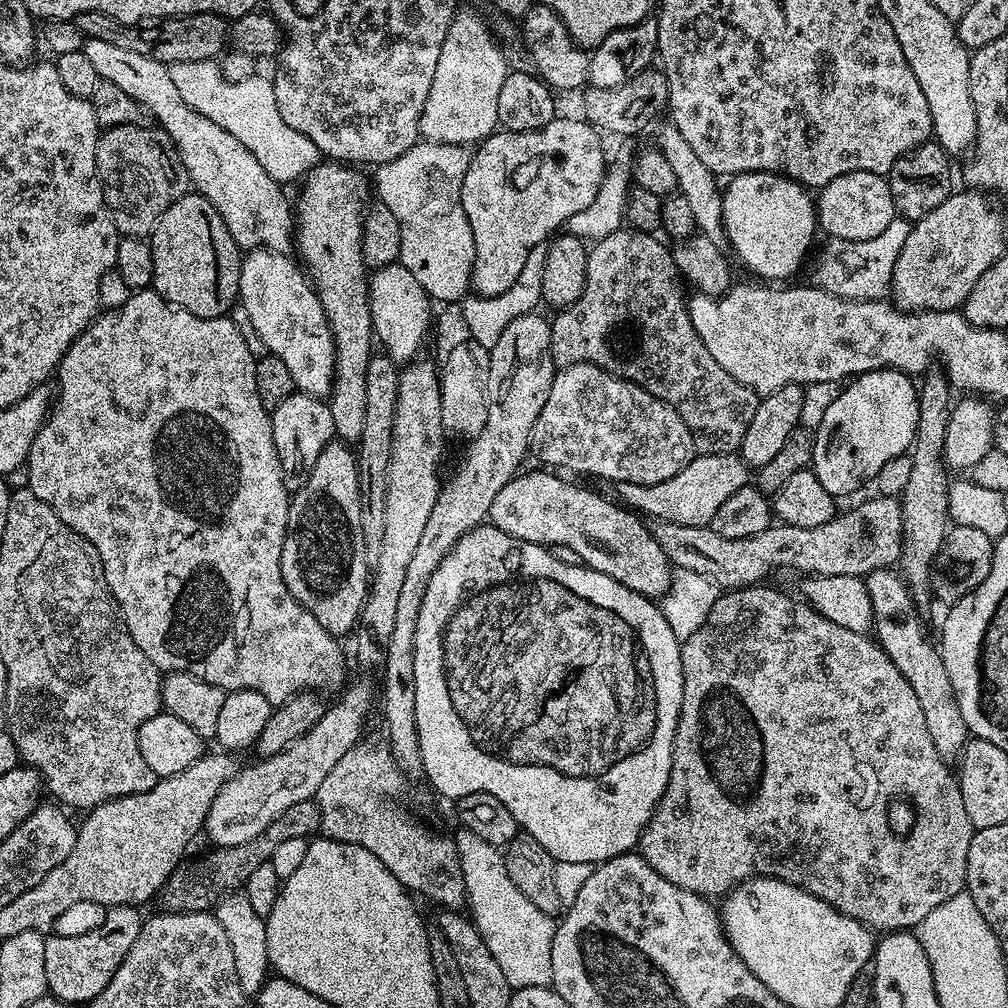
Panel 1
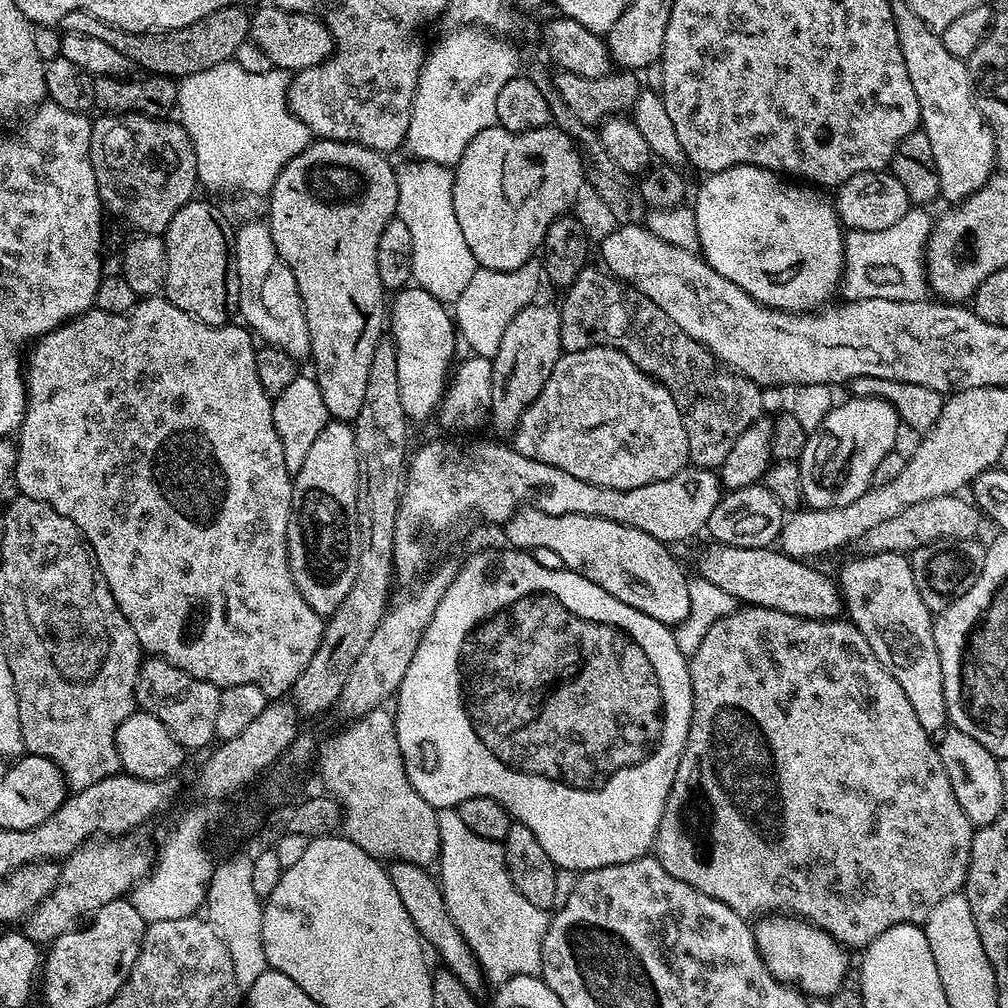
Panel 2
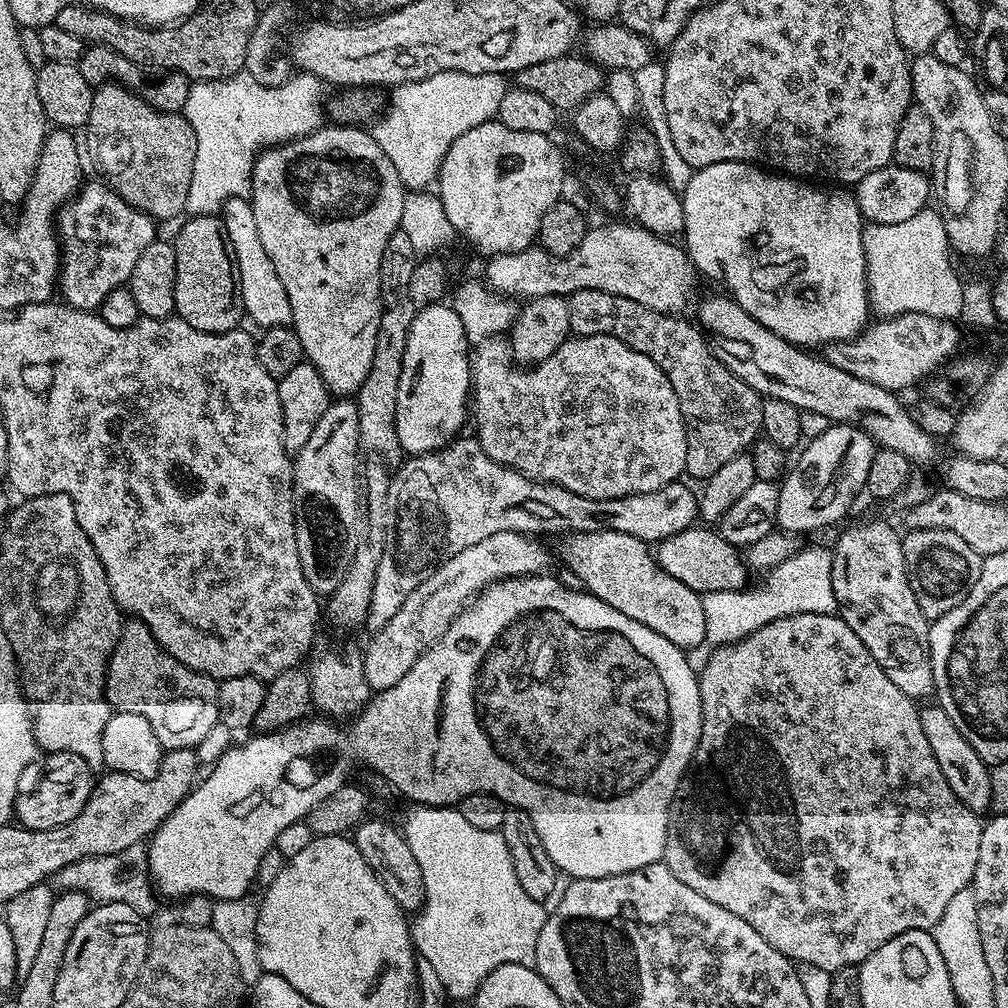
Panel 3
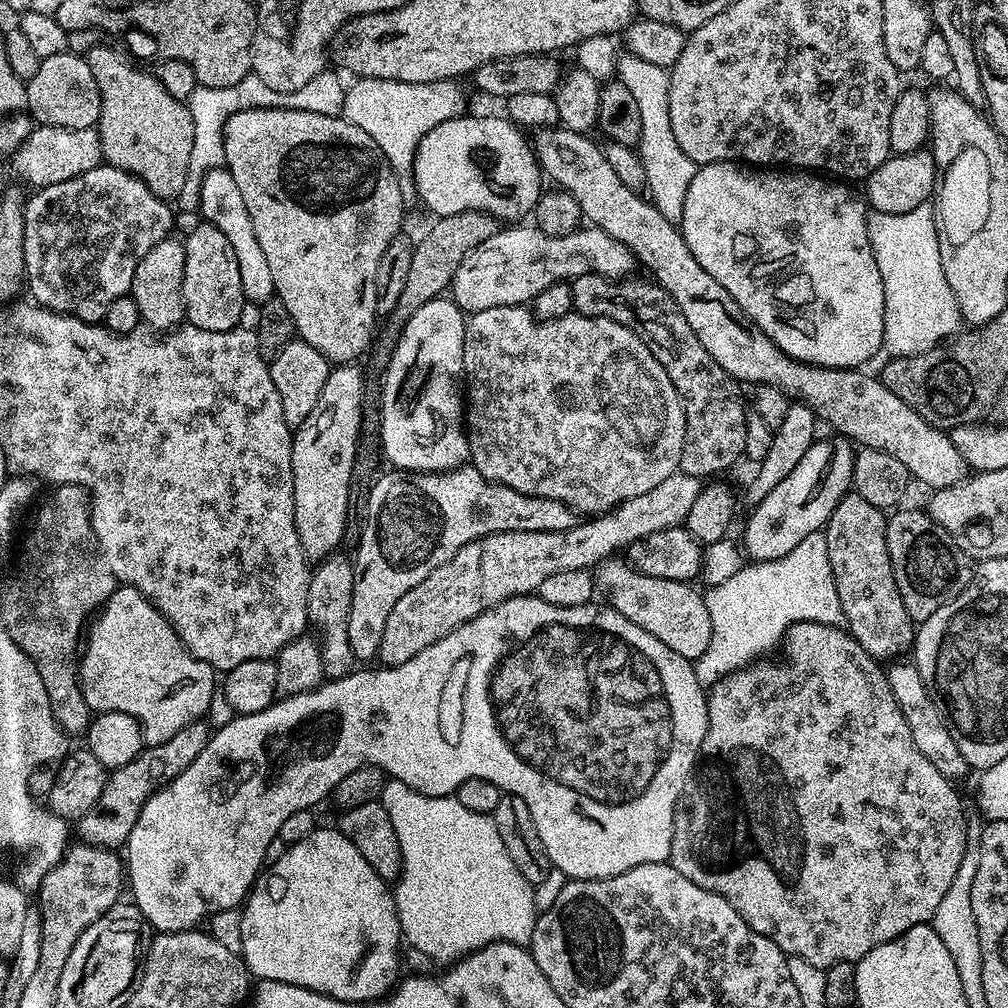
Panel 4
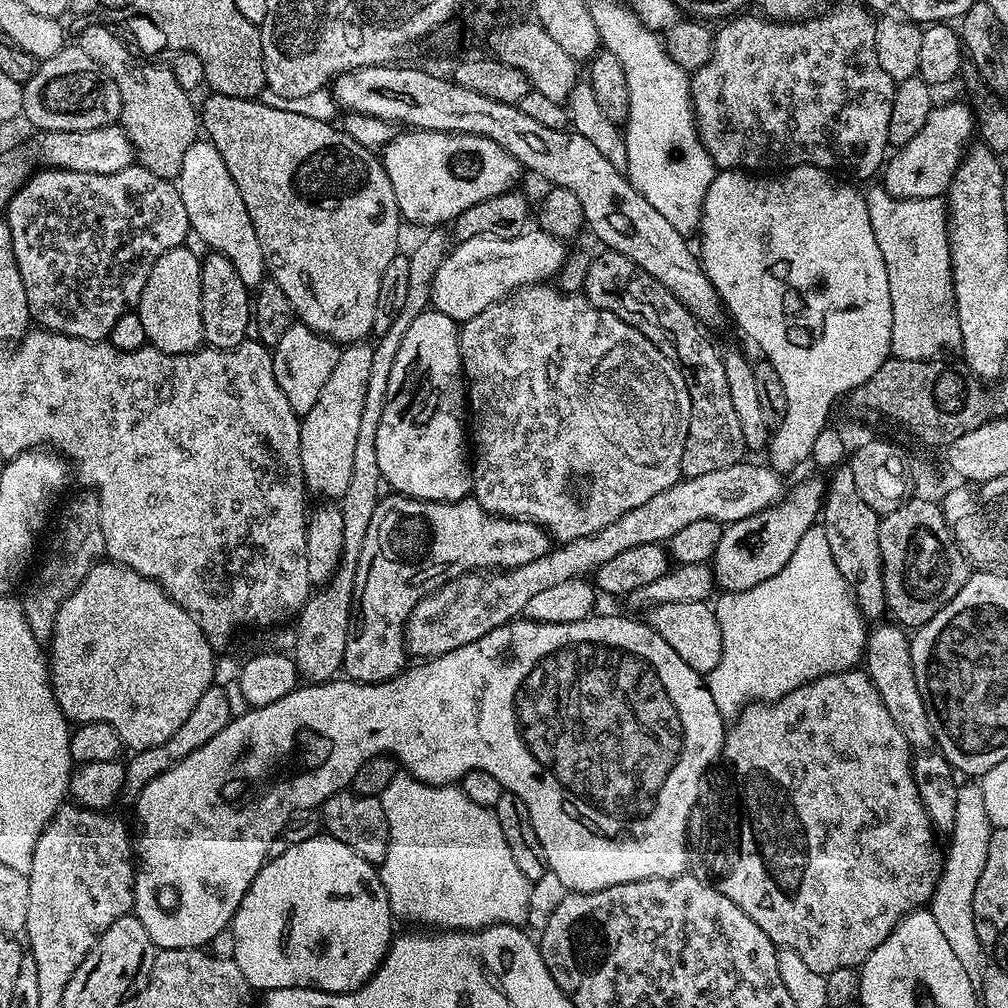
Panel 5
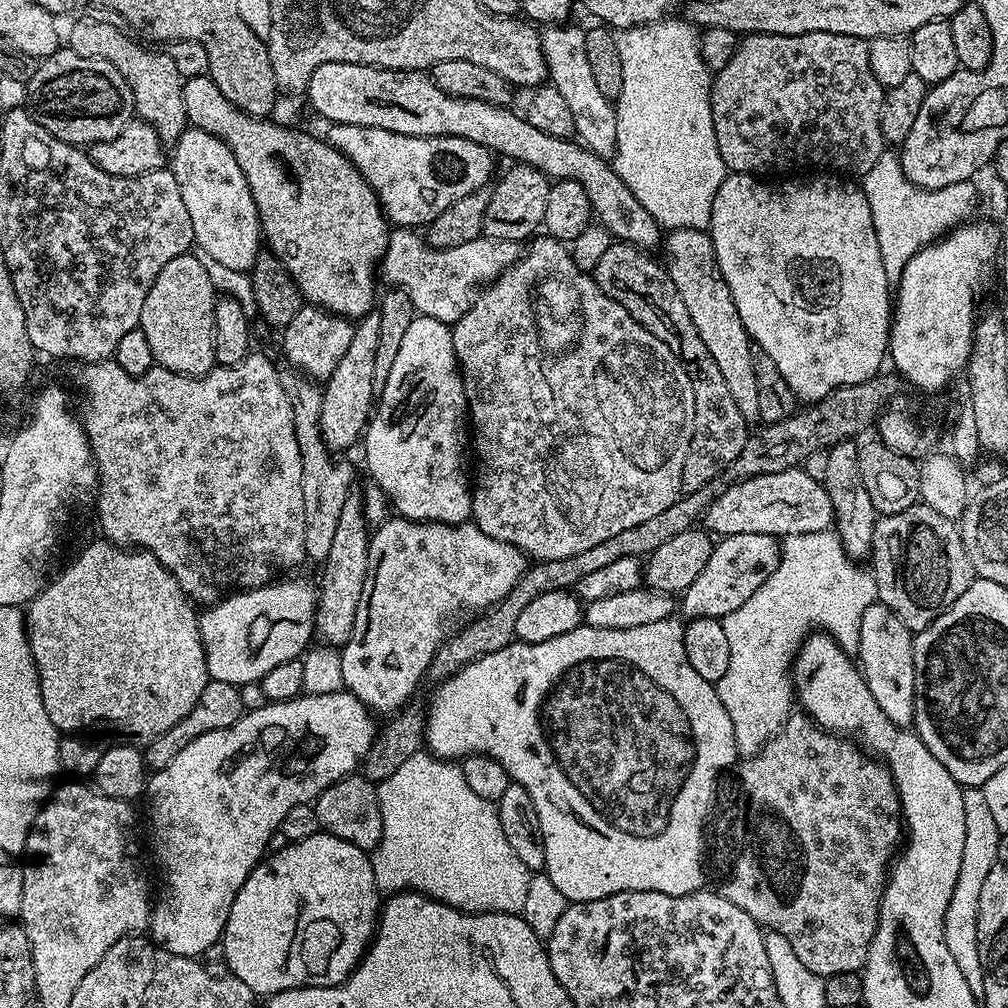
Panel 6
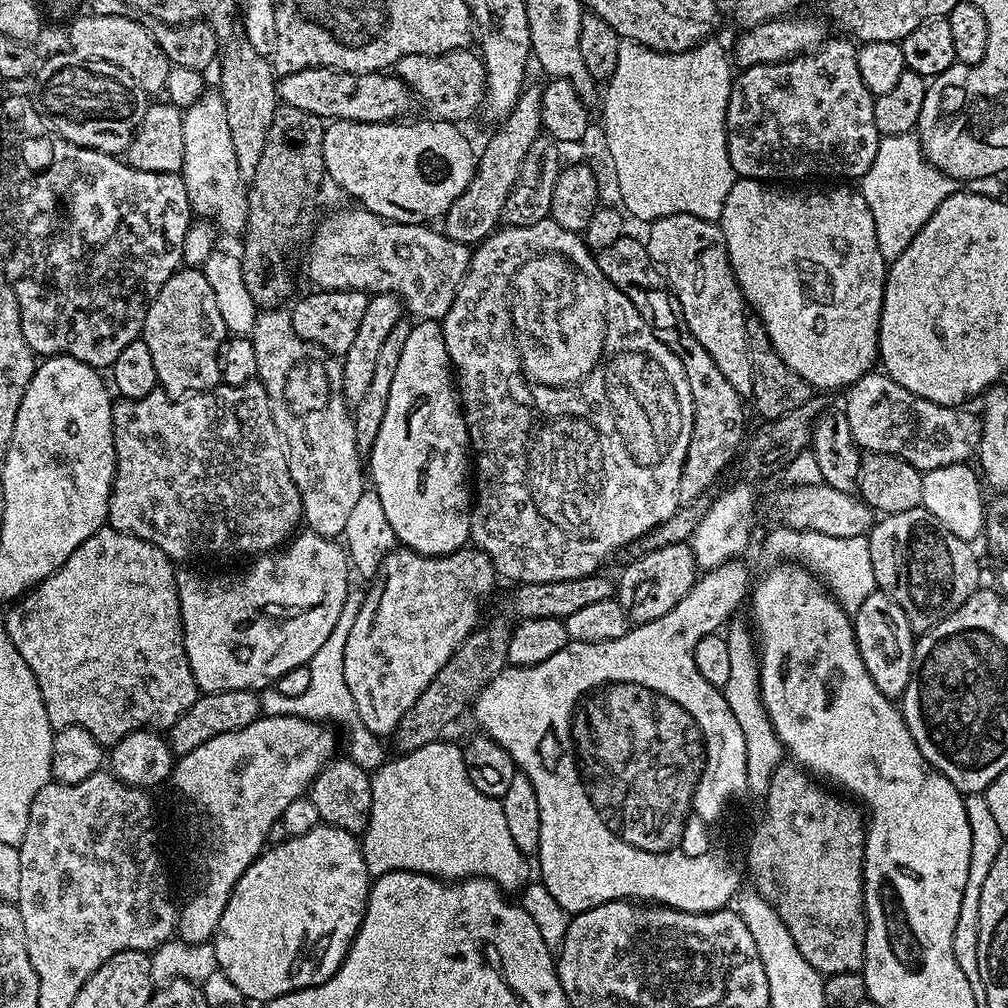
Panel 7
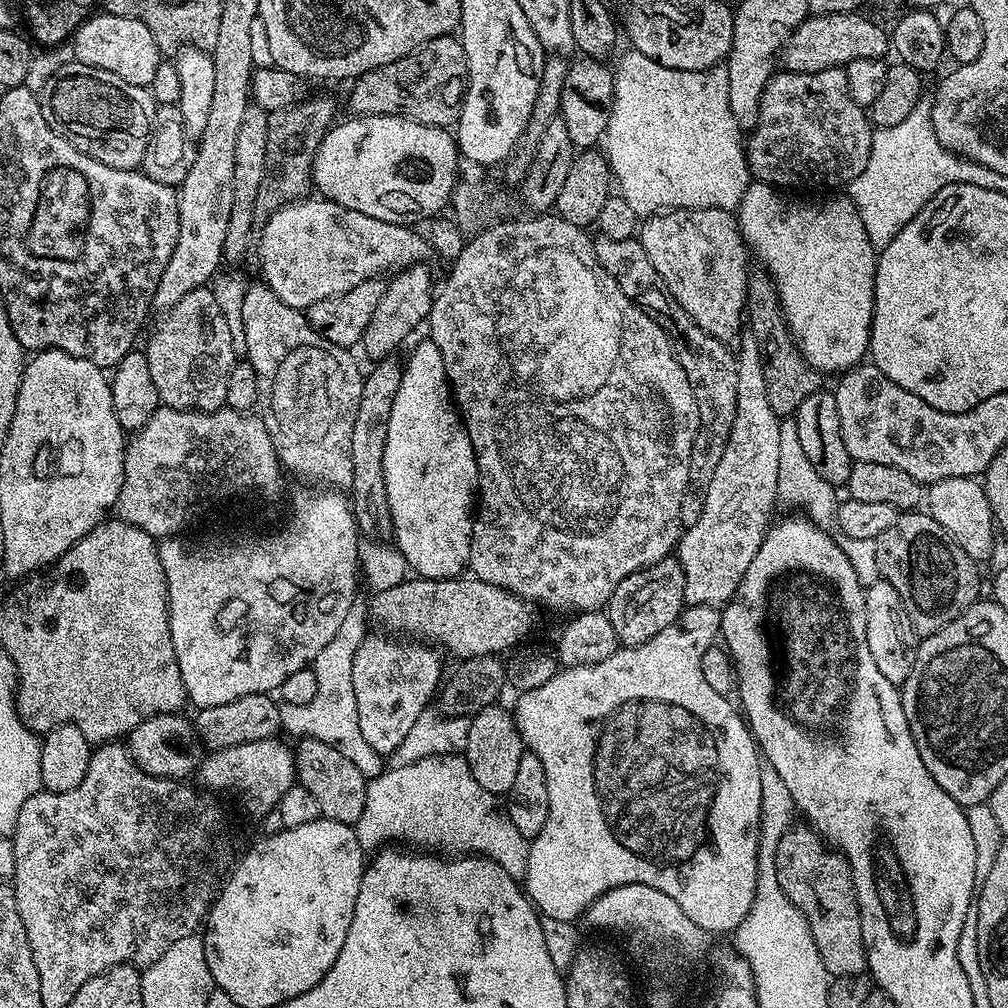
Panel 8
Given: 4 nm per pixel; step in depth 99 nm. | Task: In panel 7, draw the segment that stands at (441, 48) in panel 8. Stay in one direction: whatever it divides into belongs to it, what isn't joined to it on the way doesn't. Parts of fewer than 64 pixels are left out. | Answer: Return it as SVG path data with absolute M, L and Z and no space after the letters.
M471 47L433 56L410 54L395 64L394 72L412 91L413 97L418 98L419 103L421 100L437 120L468 120L479 108L481 111L488 95L484 62Z

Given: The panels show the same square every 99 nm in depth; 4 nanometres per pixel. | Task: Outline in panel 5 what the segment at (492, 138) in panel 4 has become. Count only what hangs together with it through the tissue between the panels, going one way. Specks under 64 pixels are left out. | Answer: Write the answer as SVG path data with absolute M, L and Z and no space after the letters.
M404 130L394 135L387 144L382 148L382 159L384 169L390 178L390 186L394 186L394 198L398 202L398 210L401 217L405 221L408 220L412 224L428 224L427 226L444 226L455 221L457 216L462 215L470 206L474 206L478 202L486 202L486 198L494 198L498 194L515 189L517 187L516 179L522 175L520 164L506 150L502 150L502 146L498 146L498 142L494 142L490 138L482 138L474 134L460 134L458 132L425 132L423 130Z

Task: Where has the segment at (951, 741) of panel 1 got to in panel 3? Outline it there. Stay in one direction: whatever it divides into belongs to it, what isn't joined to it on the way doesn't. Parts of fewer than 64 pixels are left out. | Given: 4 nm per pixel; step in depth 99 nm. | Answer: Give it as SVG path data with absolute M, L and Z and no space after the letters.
M884 520L850 525L832 548L832 581L838 615L862 638L862 646L870 650L886 678L917 702L931 697L934 670L928 633L930 621L922 614L922 606L918 606L910 586L901 533L896 533Z

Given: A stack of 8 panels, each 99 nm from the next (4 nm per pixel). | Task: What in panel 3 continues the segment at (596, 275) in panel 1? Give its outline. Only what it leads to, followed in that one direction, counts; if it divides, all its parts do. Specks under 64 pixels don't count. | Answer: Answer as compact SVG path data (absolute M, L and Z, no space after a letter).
M587 288L578 290L567 297L570 310L570 326L572 336L613 336L626 346L638 350L638 354L646 354L660 367L662 374L674 386L674 394L678 398L678 406L684 415L688 430L688 449L686 450L685 473L693 476L697 482L709 480L726 462L735 456L743 456L756 443L762 432L762 406L764 400L742 378L738 378L712 351L711 343L705 333L691 319L683 320L680 314L655 312L649 308L641 308L638 302L630 302L630 298L622 298L614 294L606 294L602 290Z

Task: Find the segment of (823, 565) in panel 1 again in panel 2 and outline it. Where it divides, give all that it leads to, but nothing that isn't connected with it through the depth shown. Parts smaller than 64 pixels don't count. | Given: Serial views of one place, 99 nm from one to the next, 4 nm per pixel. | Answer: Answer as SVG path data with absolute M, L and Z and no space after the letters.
M953 494L930 498L926 502L914 502L914 506L906 506L900 514L878 522L878 526L866 530L866 534L858 541L865 553L870 552L903 552L911 554L922 546L932 544L936 540L971 540L979 537L982 513L971 499L963 495Z

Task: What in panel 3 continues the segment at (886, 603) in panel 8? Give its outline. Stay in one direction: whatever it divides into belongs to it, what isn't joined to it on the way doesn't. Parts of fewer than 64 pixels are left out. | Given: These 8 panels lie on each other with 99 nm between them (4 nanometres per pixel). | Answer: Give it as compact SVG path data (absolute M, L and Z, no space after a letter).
M928 703L920 708L920 721L922 730L926 733L926 742L930 742L930 750L934 750L938 770L942 770L942 778L946 778L946 782L950 782L950 790L954 790L954 794L958 794L962 806L966 806L978 814L984 814L984 811L992 808L992 774L989 765L985 764L983 758L978 754L978 750L974 750L974 746L970 746L970 742L966 742L966 738L962 738L958 726L954 726L950 714L946 714L946 710L942 710L939 703Z

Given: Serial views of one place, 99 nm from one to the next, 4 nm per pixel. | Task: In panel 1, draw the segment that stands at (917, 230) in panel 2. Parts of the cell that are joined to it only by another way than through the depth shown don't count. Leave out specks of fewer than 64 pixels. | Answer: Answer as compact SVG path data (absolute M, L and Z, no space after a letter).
M897 218L873 240L829 239L812 272L816 279L813 280L815 287L847 300L878 300L887 297L892 286L894 264L898 262L898 254L902 254L902 246L906 246L909 227L909 221Z

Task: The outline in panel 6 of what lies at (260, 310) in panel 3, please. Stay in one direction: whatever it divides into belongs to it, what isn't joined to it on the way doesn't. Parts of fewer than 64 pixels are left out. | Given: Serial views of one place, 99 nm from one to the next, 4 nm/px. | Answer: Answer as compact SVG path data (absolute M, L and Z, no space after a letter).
M189 127L173 148L176 149L170 152L170 170L178 182L182 202L186 202L190 226L194 226L195 247L200 247L199 251L213 265L221 264L228 272L251 273L262 251L260 215L238 158L234 158L226 142L201 128Z

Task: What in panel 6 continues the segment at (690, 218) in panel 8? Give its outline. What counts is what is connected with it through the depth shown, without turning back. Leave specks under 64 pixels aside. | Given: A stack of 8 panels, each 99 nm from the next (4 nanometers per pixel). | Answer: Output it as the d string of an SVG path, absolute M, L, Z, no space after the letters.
M673 228L663 237L663 248L662 263L674 286L678 286L678 294L682 294L682 302L686 302L686 311L694 321L694 330L698 330L698 338L702 338L706 350L710 350L738 410L742 410L742 418L749 422L759 421L753 343L746 326L742 326L742 318L738 318L738 306L734 306L734 298L730 298L730 286L726 286L718 270L714 242L703 228Z

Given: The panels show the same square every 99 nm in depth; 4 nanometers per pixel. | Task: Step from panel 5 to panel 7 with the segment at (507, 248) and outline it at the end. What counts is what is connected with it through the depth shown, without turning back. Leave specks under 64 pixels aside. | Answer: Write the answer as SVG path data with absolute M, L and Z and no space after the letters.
M351 207L345 212L336 212L333 216L326 217L308 244L308 257L305 258L304 264L308 267L308 280L312 286L330 292L351 290L399 296L403 307L413 312L413 317L443 321L472 262L469 245L460 244L443 231L435 232L432 229L435 227L428 224L399 224L393 220L384 220L378 214L367 212L362 207Z

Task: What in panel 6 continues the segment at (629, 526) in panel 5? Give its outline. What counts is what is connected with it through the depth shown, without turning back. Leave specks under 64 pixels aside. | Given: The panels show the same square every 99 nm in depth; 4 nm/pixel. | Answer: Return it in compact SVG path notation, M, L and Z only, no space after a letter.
M803 467L778 470L776 474L758 474L754 478L729 483L727 487L725 492L724 489L717 491L702 517L703 527L717 537L770 534L783 538L794 534L827 532L833 527L830 494L826 494L823 483L811 477Z

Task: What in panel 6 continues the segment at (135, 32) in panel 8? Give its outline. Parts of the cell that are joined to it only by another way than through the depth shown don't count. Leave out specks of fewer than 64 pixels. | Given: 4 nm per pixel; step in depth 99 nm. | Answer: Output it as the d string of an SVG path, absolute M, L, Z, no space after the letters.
M111 19L108 20L74 21L72 29L69 32L67 29L66 32L67 47L74 54L82 54L82 58L94 58L95 60L110 62L110 66L114 66L114 70L118 70L118 74L122 74L122 78L126 78L126 82L130 86L130 94L134 98L134 106L136 107L135 115L150 126L154 126L154 130L160 135L161 140L165 142L179 140L182 133L189 127L189 123L186 106L182 102L185 77L178 74L178 66L174 62L174 58L167 51L151 52L150 49L143 48L138 41L131 40L123 32L125 29L119 23L113 22Z

